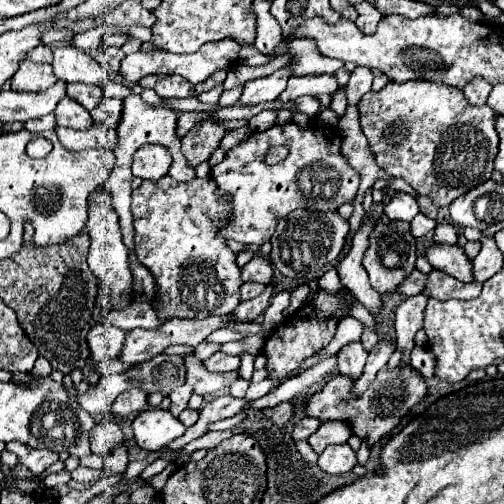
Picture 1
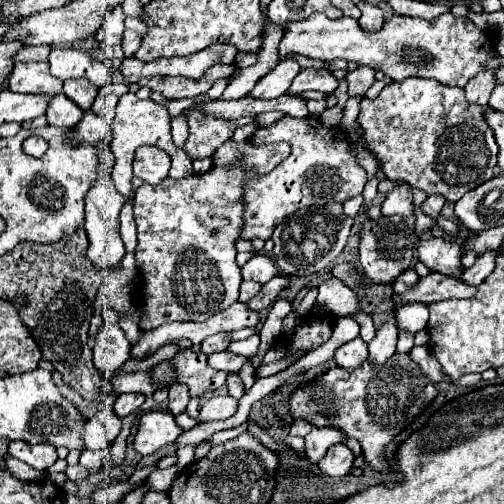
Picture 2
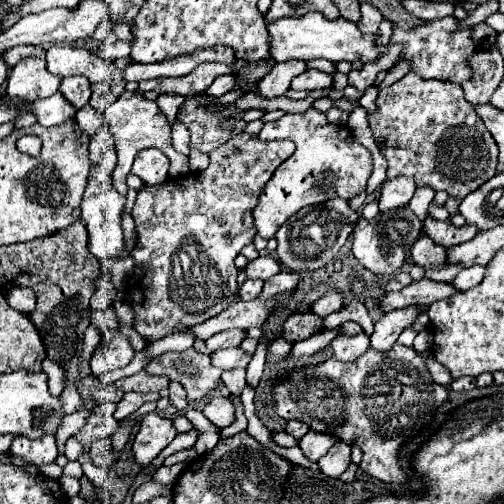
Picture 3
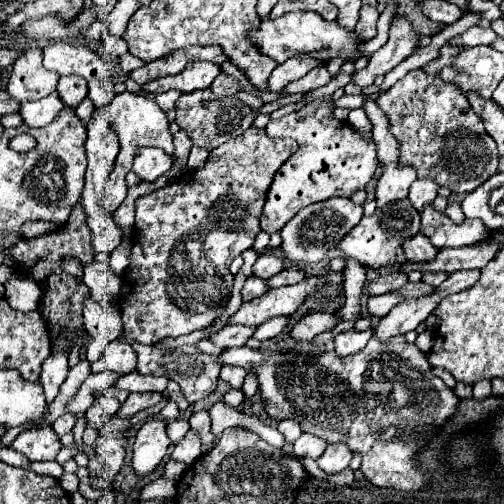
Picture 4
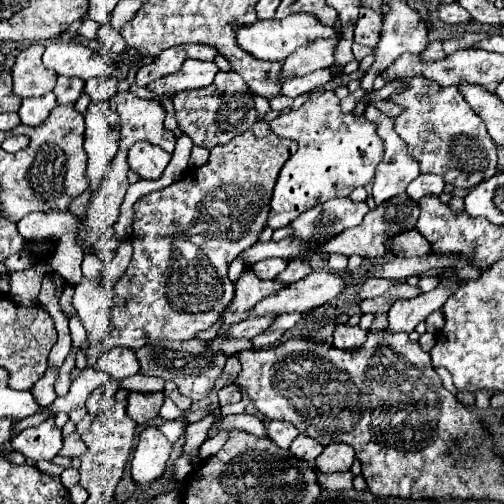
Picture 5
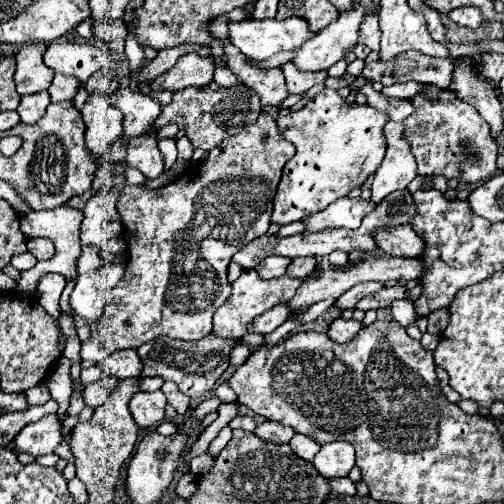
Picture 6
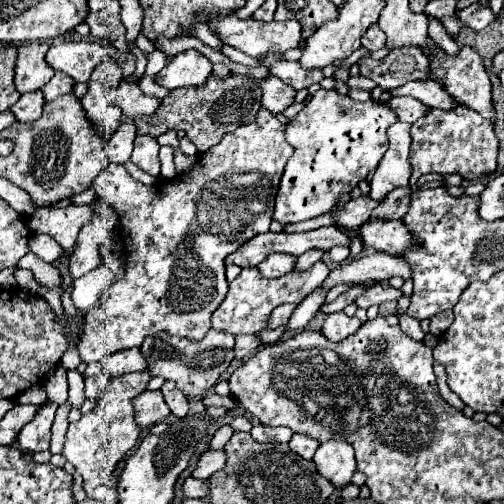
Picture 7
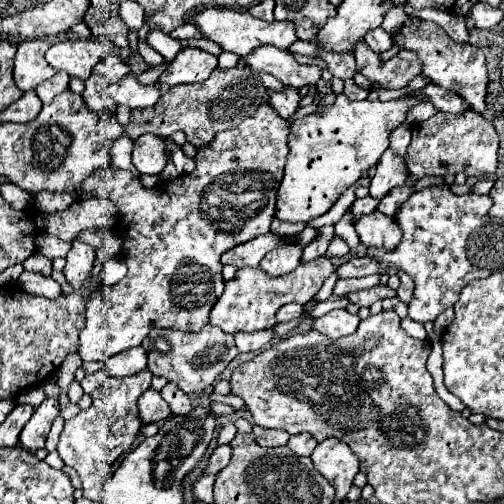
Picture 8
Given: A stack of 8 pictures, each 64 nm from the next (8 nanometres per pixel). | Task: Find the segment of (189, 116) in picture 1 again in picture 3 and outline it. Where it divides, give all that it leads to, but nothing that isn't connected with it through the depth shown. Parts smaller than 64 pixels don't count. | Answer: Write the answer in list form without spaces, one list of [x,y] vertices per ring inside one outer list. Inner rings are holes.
[[[176,120],[174,126],[172,126],[172,146],[174,146],[174,150],[188,156],[188,152],[190,152],[190,150],[186,150],[188,148],[188,142],[190,142],[190,136],[188,136],[186,126]]]

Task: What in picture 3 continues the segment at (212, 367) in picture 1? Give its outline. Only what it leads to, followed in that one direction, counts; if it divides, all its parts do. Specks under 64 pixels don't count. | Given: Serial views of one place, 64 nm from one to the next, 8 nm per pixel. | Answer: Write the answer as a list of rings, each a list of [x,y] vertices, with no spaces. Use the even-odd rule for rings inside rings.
[[[224,348],[212,354],[212,364],[216,364],[222,370],[232,370],[238,366],[248,366],[252,360],[252,354],[244,352],[242,348]]]

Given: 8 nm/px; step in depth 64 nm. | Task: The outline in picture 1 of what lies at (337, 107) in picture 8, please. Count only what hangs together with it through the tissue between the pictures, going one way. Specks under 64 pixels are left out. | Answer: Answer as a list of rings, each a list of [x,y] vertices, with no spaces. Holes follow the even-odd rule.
[[[288,122],[274,124],[264,132],[254,132],[248,140],[228,150],[228,156],[232,158],[224,158],[212,168],[218,192],[228,192],[232,196],[232,218],[220,234],[244,244],[264,244],[272,238],[272,232],[282,216],[296,208],[328,212],[352,202],[360,186],[360,174],[342,156],[340,144],[340,132],[334,128],[302,128],[296,122]],[[280,144],[290,148],[288,158],[276,166],[266,166],[262,162],[266,148]]]

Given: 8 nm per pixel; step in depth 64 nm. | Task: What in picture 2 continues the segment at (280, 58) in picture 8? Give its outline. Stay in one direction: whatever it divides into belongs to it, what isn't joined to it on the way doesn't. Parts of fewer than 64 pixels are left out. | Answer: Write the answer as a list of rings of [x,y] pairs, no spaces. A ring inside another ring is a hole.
[[[308,68],[308,70],[302,70],[292,86],[290,86],[290,94],[300,94],[300,92],[306,92],[306,90],[316,90],[316,92],[322,92],[322,94],[332,94],[338,86],[338,80],[328,72],[328,70],[314,70],[314,68]]]

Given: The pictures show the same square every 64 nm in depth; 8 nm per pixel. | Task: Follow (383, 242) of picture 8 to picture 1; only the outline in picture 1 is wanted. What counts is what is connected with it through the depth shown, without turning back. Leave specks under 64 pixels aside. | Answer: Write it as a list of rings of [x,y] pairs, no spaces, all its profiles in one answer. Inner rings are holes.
[[[432,244],[430,248],[426,248],[424,256],[434,270],[454,276],[460,282],[472,282],[472,262],[466,258],[460,246]]]

